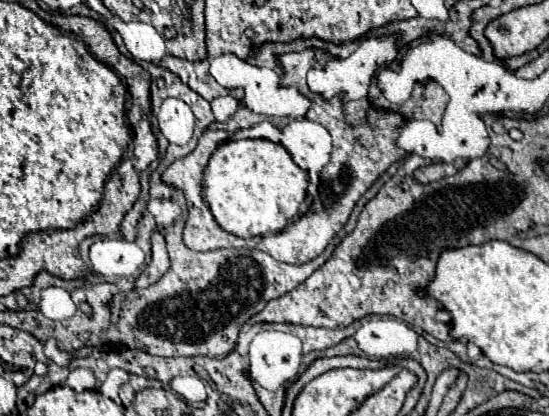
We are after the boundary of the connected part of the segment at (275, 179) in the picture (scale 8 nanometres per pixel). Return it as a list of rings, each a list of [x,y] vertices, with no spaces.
[[[240,139],[222,143],[210,157],[204,169],[204,199],[210,205],[210,211],[216,223],[238,237],[254,237],[266,233],[278,233],[286,225],[290,225],[300,215],[300,205],[306,197],[308,177],[306,173],[292,161],[290,153],[272,141],[266,139]]]

